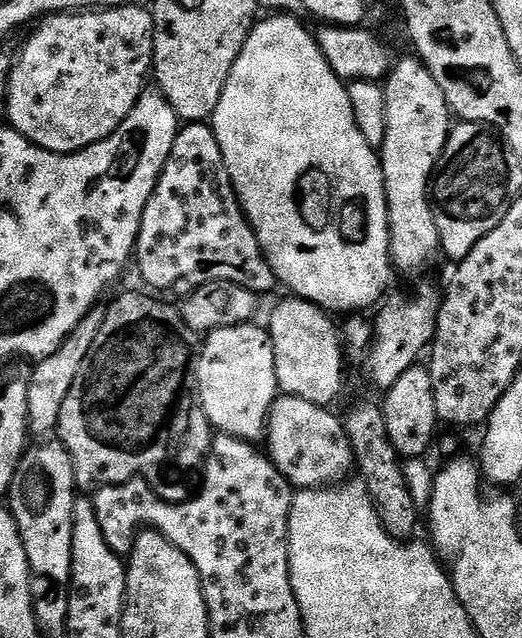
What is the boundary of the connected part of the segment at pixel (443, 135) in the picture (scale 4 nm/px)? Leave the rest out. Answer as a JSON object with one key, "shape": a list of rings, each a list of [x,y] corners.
{"shape":[[[409,56],[393,63],[384,79],[388,132],[380,151],[388,220],[390,221],[390,257],[393,265],[406,274],[418,274],[434,257],[439,257],[440,243],[430,205],[430,183],[436,159],[446,147],[452,129],[452,111],[440,84],[428,72],[421,58]]]}

